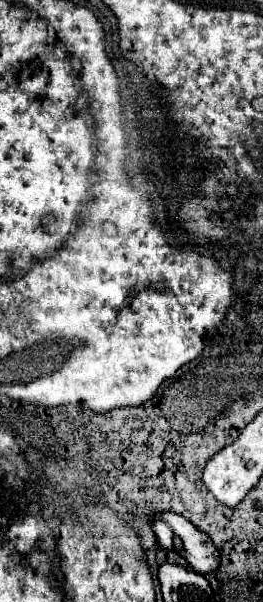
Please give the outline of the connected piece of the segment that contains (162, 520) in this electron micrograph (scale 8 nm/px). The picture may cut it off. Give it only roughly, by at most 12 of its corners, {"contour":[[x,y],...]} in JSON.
{"contour":[[152,516],[158,544],[192,570],[218,568],[218,550],[190,520]]}

